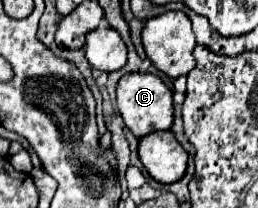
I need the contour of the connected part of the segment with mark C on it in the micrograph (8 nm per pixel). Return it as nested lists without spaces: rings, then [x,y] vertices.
[[[128,72],[120,78],[116,86],[116,100],[118,100],[118,112],[124,118],[126,128],[136,136],[142,138],[154,130],[168,130],[172,126],[172,90],[154,74],[140,74],[140,72]]]

